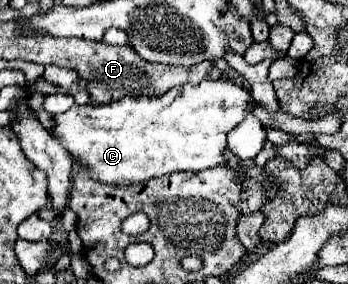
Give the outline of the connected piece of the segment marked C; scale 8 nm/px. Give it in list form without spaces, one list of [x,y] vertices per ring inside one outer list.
[[[201,80],[199,84],[185,84],[169,90],[161,98],[123,98],[113,104],[73,104],[67,112],[53,116],[51,136],[85,168],[89,168],[91,178],[125,186],[133,182],[145,182],[171,172],[199,172],[207,168],[221,166],[225,162],[223,152],[227,148],[227,134],[239,124],[251,110],[251,94],[229,82],[229,80]]]

